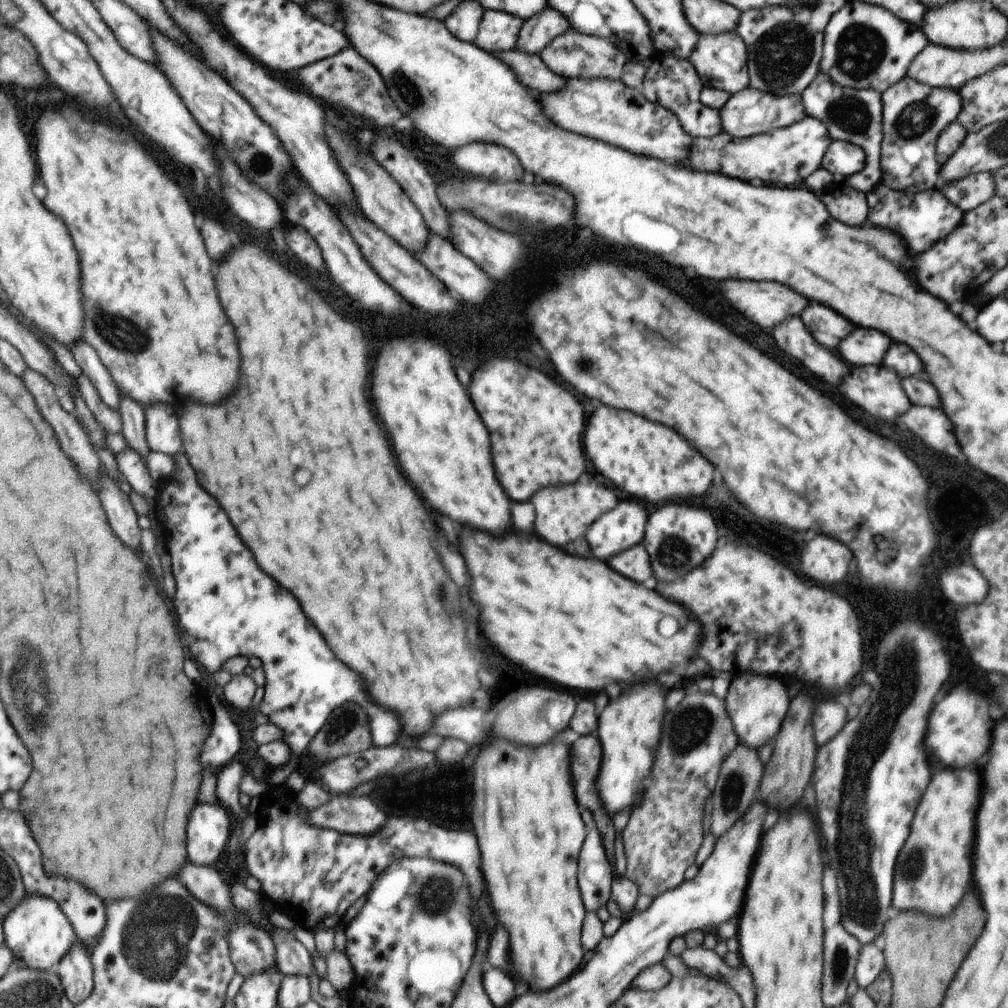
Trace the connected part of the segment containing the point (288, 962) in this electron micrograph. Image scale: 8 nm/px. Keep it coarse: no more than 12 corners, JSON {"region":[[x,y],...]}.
{"region":[[276,928],[278,968],[284,975],[315,974],[309,950],[293,930]]}

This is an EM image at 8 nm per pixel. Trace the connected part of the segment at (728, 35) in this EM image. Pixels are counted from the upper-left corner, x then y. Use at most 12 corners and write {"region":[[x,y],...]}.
{"region":[[734,30],[697,34],[687,56],[703,87],[749,86],[746,45]]}

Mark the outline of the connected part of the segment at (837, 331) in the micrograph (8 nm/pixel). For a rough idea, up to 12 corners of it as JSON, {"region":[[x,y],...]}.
{"region":[[817,302],[801,316],[807,330],[827,344],[853,330],[841,314]]}

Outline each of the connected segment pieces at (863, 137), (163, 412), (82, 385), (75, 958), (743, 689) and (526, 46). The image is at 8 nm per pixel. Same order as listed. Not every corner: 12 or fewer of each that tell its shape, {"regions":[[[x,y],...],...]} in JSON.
{"regions":[[[820,69],[800,98],[832,141],[866,153],[842,176],[865,193],[882,178],[881,93],[840,87]],[[175,408],[144,409],[147,442],[169,456],[183,452]],[[82,372],[77,382],[84,402],[99,425],[122,433],[121,411],[101,400],[91,378]],[[79,940],[57,973],[73,1004],[93,994],[90,948]],[[737,676],[724,698],[739,744],[757,750],[787,714],[785,688]],[[548,5],[523,21],[515,50],[538,55],[568,28]]]}

